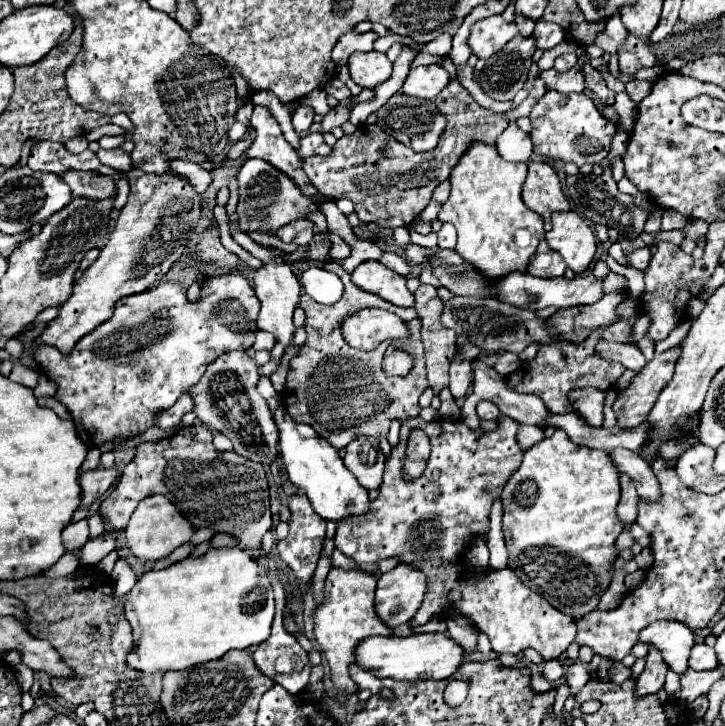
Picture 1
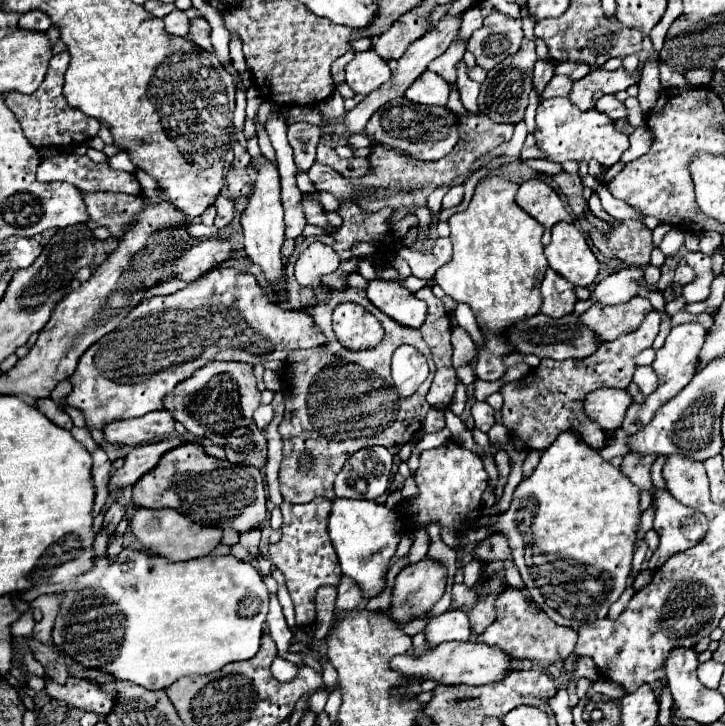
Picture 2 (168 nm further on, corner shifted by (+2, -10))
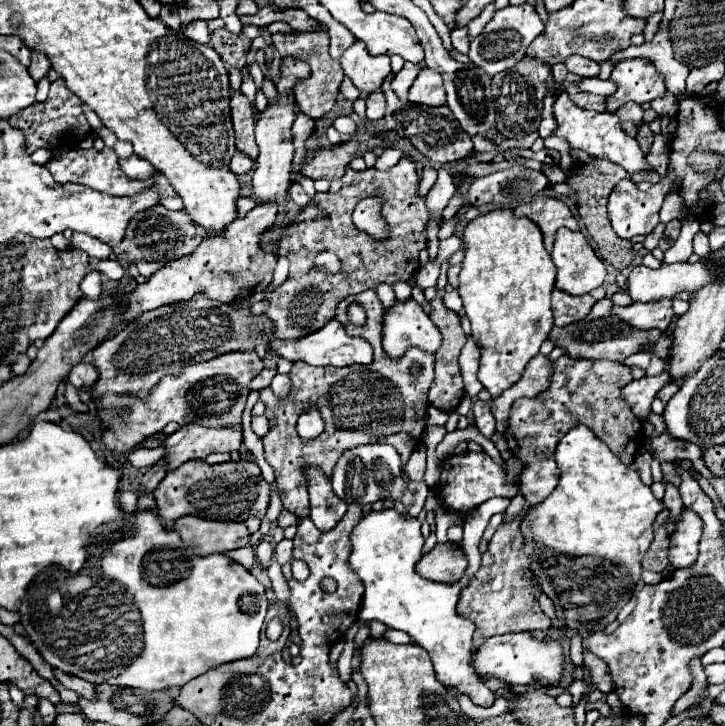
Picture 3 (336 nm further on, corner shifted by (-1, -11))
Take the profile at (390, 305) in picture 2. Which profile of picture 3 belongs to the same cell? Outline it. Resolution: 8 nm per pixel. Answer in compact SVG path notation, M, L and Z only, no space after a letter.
M415 299L399 301L383 313L383 349L391 357L401 357L407 347L415 345L435 353L441 343L441 333L423 307Z

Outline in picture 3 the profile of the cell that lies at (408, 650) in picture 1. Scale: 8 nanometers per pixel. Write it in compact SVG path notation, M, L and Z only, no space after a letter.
M507 633L489 637L483 647L471 653L471 667L481 679L497 679L507 685L557 685L563 673L563 647L559 641L535 639L531 633Z

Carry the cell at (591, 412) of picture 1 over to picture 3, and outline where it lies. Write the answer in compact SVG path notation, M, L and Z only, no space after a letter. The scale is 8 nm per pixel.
M667 371L661 373L659 377L643 377L623 387L621 399L631 407L637 419L643 419L651 411L651 399L657 395L659 387L663 387L663 383L669 383L669 381L671 377L667 375Z

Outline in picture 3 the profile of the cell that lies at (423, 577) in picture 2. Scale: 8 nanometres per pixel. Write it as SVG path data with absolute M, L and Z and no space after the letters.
M439 543L431 553L423 555L415 571L435 583L457 583L467 567L465 553L455 545Z

